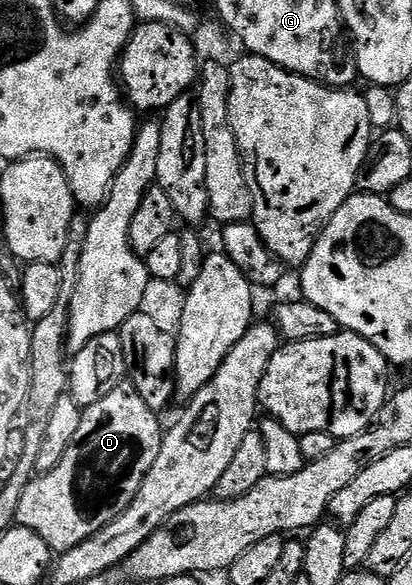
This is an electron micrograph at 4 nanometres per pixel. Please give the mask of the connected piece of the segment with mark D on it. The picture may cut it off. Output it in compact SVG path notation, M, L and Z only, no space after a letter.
M130 384L116 386L98 404L87 407L66 456L53 470L26 484L16 522L42 536L54 552L78 548L82 540L90 540L94 532L106 528L110 520L130 508L146 472L158 460L165 431L162 426L160 430L156 418L157 411L146 408L146 400Z

